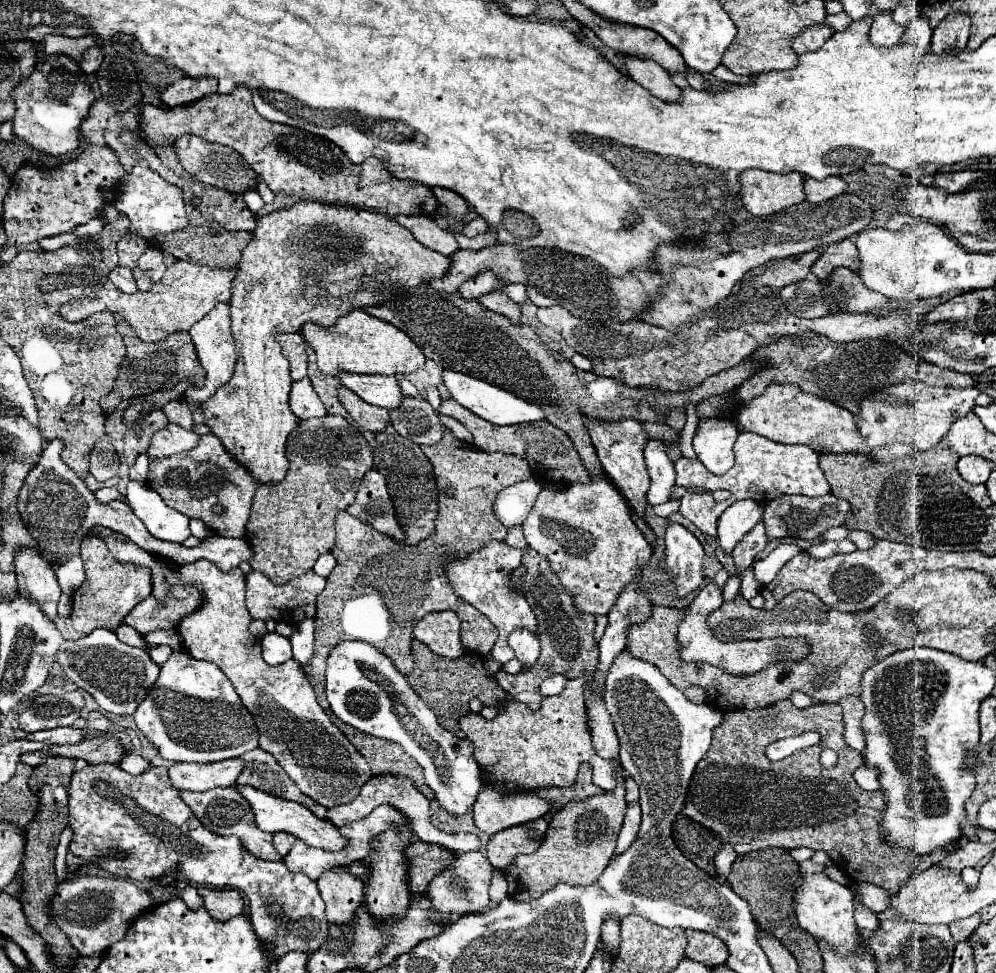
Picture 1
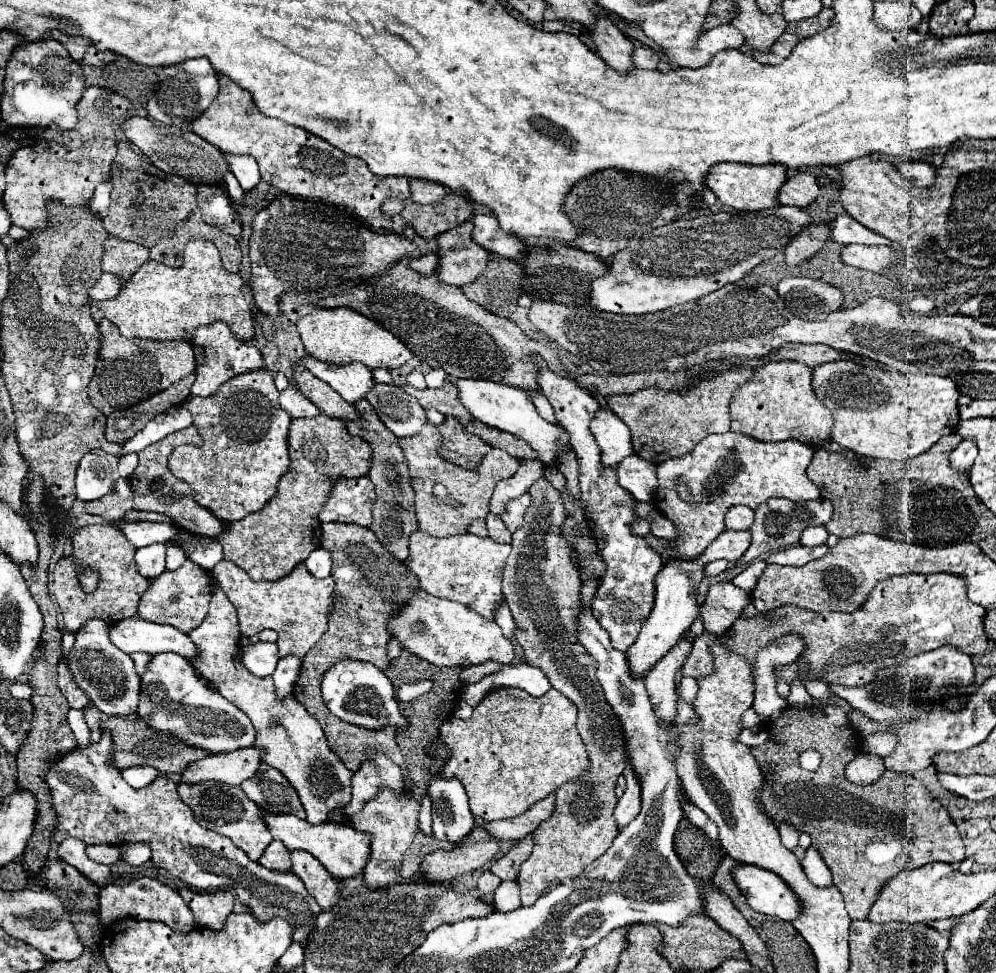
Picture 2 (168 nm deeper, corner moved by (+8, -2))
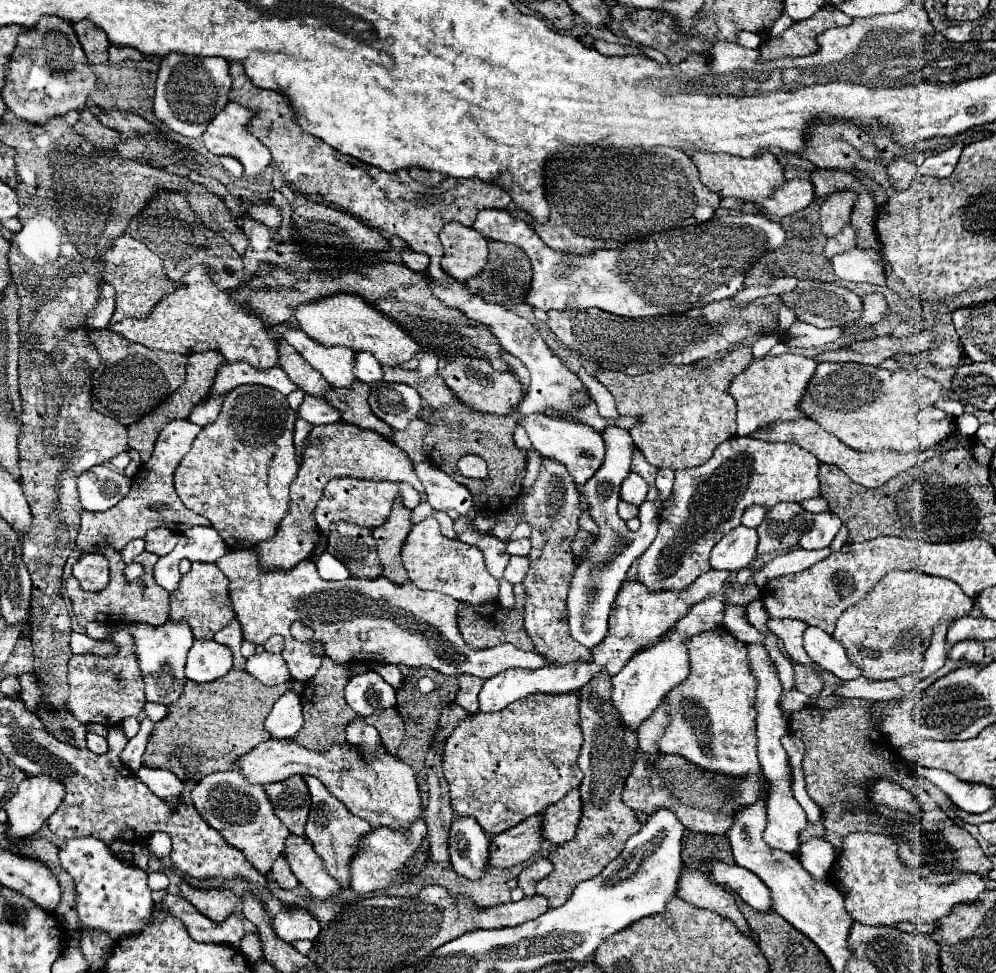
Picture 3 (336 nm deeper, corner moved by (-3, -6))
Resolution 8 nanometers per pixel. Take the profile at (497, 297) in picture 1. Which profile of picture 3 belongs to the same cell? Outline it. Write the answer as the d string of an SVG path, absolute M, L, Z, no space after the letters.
M491 241L489 243L489 259L487 265L483 267L483 271L477 277L467 279L467 289L473 291L473 295L481 295L485 301L489 303L497 303L497 305L519 305L525 301L529 283L531 283L531 263L529 257L525 255L525 251L521 251L519 247L501 243L501 241Z

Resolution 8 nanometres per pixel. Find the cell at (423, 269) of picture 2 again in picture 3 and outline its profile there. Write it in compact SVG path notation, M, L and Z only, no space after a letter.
M409 247L401 249L401 259L403 259L403 265L407 265L415 273L423 273L427 269L427 265L429 265L429 257L427 255L415 253Z

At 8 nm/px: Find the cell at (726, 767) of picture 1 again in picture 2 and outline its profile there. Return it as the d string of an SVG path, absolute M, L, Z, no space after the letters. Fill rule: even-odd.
M786 707L780 713L780 717L768 721L766 731L768 731L768 741L758 747L750 747L758 767L768 769L758 793L762 811L770 817L770 821L776 827L780 827L782 823L788 823L798 833L808 833L812 837L812 845L818 847L818 853L822 855L828 869L832 871L834 885L844 897L850 919L866 919L882 887L894 875L906 869L914 869L918 865L926 865L930 861L960 863L966 857L962 837L958 835L956 825L952 823L948 811L912 775L884 771L884 775L876 783L866 787L846 781L844 767L860 751L860 745L858 745L856 731L850 727L848 717L840 707L822 707L822 709L820 707L806 707L806 709ZM808 749L816 749L822 755L822 767L818 767L816 771L804 771L798 763L800 753Z

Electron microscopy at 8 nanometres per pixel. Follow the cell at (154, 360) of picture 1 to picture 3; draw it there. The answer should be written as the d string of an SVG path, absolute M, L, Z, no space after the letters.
M109 329L89 331L89 341L101 357L101 365L93 371L91 379L93 409L123 425L133 425L135 421L139 421L143 415L153 411L165 397L169 397L177 387L181 387L181 383L185 383L187 355L147 349L137 343L129 343L125 337Z

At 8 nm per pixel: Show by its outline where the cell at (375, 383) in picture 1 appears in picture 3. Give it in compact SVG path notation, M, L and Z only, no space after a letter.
M289 321L289 329L283 333L289 345L293 345L303 359L315 367L333 387L351 387L355 381L353 375L353 351L347 347L325 347L311 339L299 325L297 321Z

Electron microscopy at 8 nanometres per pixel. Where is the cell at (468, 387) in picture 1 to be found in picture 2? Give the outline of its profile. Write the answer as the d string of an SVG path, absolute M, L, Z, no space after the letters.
M456 379L454 385L458 389L460 403L472 413L474 419L482 421L484 425L498 427L502 431L518 435L520 439L530 443L532 449L542 453L540 461L544 465L554 465L556 463L556 441L558 439L562 439L568 445L566 431L548 423L546 419L542 419L540 413L534 407L534 403L528 399L528 395L522 389L514 389L514 387L506 387L506 385L492 383L492 381L482 381L482 379Z

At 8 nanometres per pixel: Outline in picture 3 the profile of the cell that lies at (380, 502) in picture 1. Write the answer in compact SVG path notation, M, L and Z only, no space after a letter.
M351 477L331 479L325 485L323 497L319 499L319 503L315 507L315 521L317 521L323 535L327 535L329 525L333 521L339 521L339 519L361 525L361 527L367 527L367 529L377 529L387 521L387 517L391 515L391 507L397 499L401 499L401 505L407 507L407 509L415 509L419 505L419 493L409 483L351 479Z

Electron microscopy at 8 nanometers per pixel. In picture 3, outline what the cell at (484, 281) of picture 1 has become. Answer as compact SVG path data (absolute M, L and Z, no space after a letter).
M447 223L441 229L441 243L445 249L441 267L459 283L477 275L487 263L487 241L483 235L461 223Z

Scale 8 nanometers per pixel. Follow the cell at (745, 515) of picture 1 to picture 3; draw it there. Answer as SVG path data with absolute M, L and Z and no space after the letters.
M755 505L755 507L749 507L749 509L743 513L741 523L743 523L745 527L757 527L757 525L763 521L763 517L765 517L765 507Z

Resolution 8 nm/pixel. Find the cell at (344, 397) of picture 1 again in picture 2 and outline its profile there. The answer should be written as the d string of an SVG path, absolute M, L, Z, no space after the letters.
M296 367L294 371L294 379L296 379L296 387L310 399L316 403L316 407L336 419L342 421L354 421L360 417L360 413L356 411L356 407L348 401L344 401L338 391L334 393L332 387L328 383L322 383L318 377L314 377L308 369L304 367Z

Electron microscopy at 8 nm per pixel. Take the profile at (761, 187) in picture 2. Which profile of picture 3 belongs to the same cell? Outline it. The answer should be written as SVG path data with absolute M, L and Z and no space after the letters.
M695 151L695 153L691 153L691 161L697 165L701 183L705 187L715 191L719 197L737 197L737 199L743 199L745 203L755 203L757 199L765 199L765 195L775 191L779 187L779 183L785 181L783 167L775 159L775 155L771 155L769 151L759 153L755 157L735 157L735 155L727 155L727 153Z

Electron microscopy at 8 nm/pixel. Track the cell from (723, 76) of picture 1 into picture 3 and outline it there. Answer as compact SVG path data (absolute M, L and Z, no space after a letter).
M783 13L782 16L775 22L771 30L768 32L768 38L773 38L781 35L792 24L793 24L793 21L789 17L789 15L786 13Z

